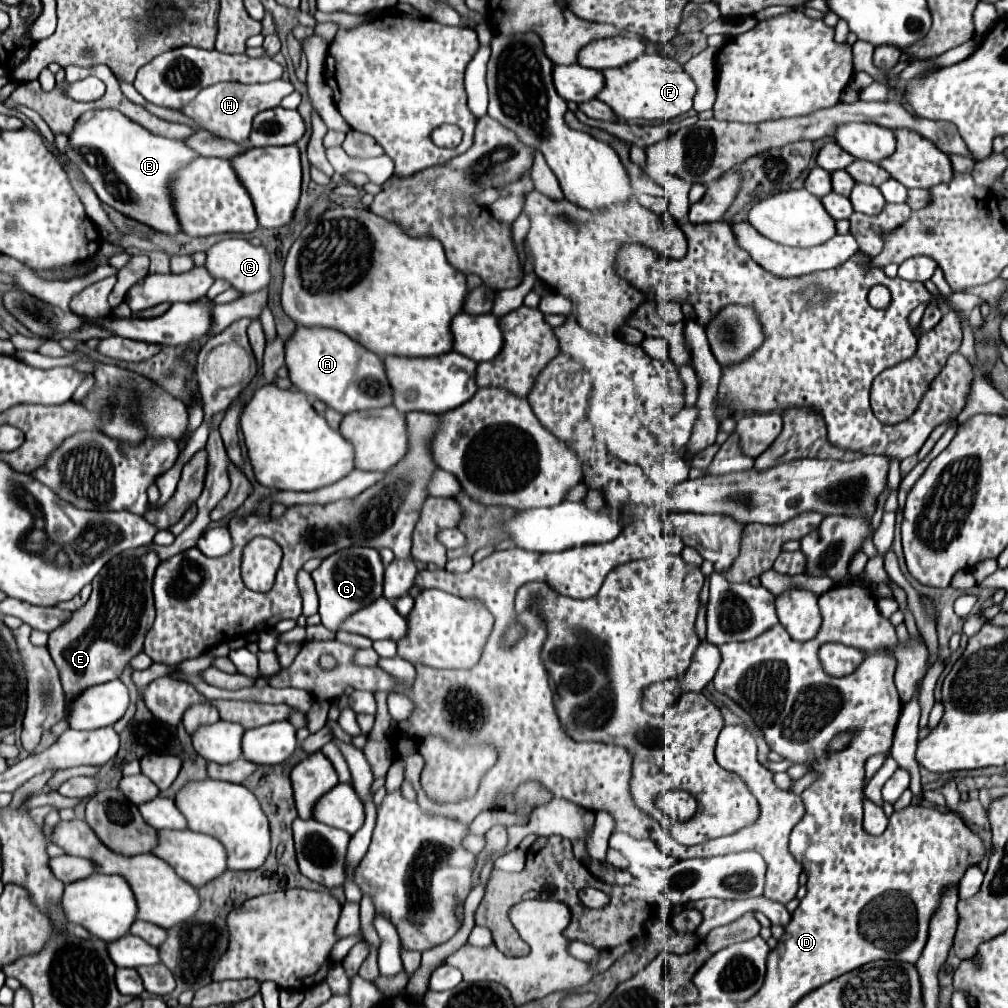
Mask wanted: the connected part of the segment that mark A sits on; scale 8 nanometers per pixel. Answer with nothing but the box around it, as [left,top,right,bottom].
[285,326,393,414]

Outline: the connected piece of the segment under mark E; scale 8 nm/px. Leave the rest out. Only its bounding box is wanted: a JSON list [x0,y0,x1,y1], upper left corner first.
[47,546,159,708]

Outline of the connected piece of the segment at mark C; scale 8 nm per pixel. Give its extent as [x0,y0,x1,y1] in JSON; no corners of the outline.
[205,238,271,294]

